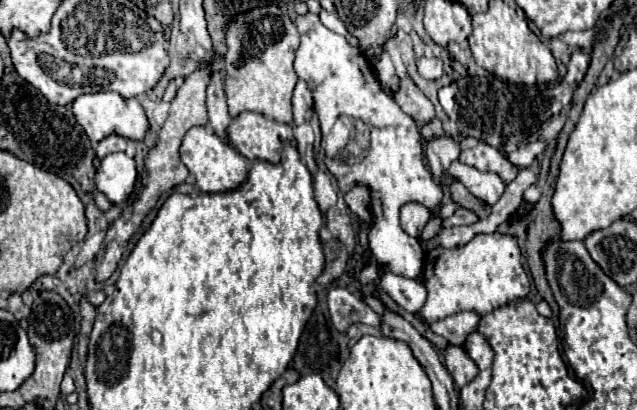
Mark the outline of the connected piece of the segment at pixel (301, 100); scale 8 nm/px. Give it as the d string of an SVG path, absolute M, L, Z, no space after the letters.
M298 80L294 88L294 98L292 98L292 108L294 108L294 124L304 124L312 118L314 114L314 100L308 84L304 80Z

